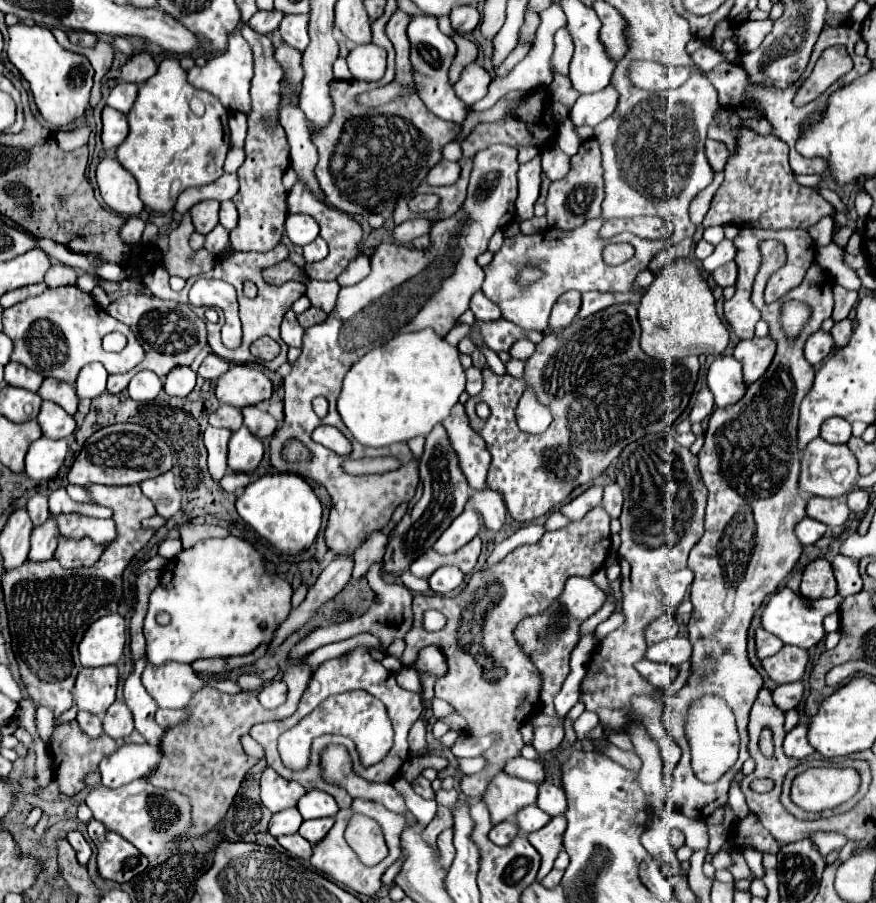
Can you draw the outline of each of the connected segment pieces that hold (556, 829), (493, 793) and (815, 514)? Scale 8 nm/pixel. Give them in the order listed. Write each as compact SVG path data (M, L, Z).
M555 817L543 829L529 833L531 845L541 853L541 869L537 881L541 881L553 869L553 863L559 851L563 849L563 833L565 833L565 817Z
M497 773L487 785L481 801L487 805L493 825L511 821L519 809L537 801L537 783Z
M811 497L807 503L807 515L811 519L817 519L829 527L839 527L847 521L849 509L845 501L841 499L823 499L823 497Z

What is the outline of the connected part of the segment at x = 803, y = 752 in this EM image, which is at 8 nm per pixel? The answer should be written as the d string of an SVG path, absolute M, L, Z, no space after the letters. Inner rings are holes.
M797 725L787 733L783 741L783 751L787 757L795 757L795 759L805 759L807 755L813 753L811 745L807 743L807 725Z

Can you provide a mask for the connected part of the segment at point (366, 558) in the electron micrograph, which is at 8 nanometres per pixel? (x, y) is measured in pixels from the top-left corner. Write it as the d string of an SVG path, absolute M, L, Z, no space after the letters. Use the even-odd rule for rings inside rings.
M377 531L373 533L357 551L355 551L355 567L353 577L361 577L375 561L383 561L383 553L387 547L387 535Z

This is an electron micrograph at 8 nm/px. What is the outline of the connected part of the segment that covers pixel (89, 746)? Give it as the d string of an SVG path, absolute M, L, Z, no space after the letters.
M61 723L59 727L55 727L53 731L53 741L49 743L49 755L53 759L53 771L55 771L55 781L59 785L59 791L67 797L73 797L77 795L85 785L83 785L83 779L89 771L95 771L101 763L103 757L115 753L115 749L119 749L123 745L123 741L115 741L111 737L107 737L103 733L103 737L91 741L91 737L87 737L79 727L77 723L71 725L71 723Z

